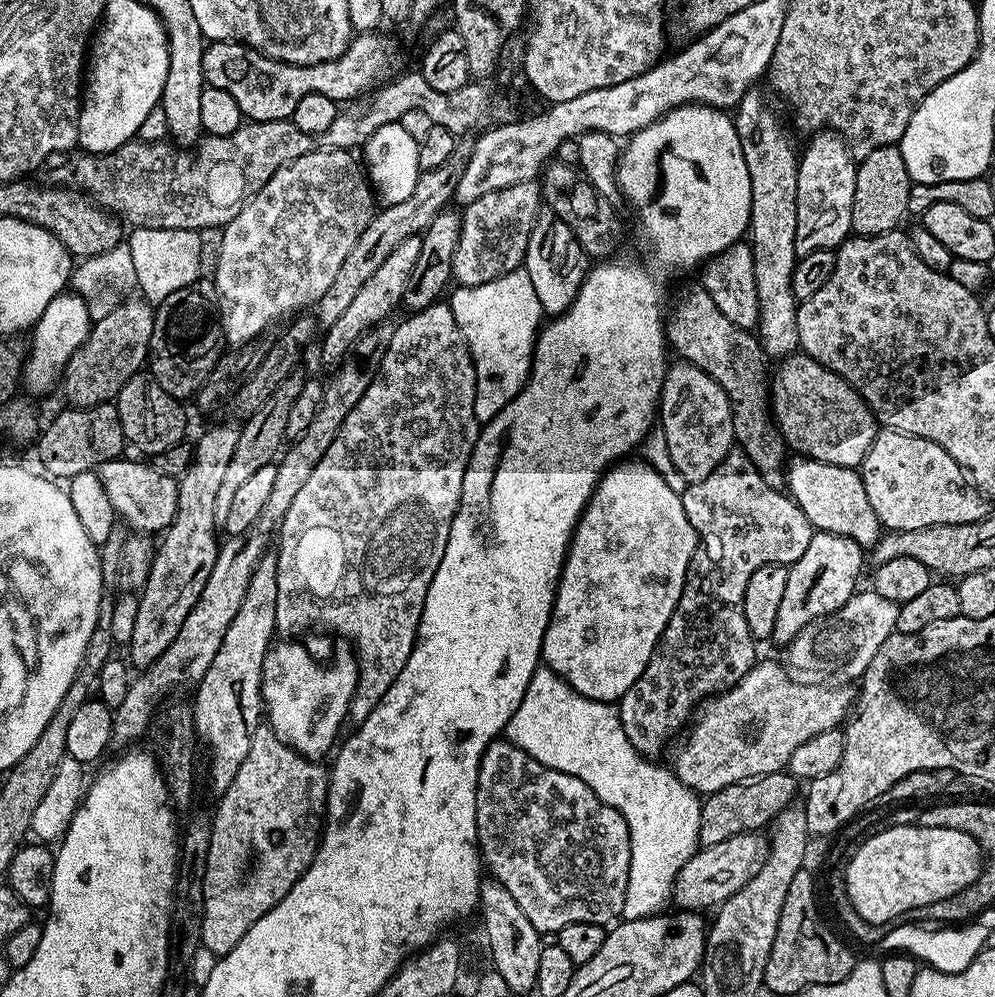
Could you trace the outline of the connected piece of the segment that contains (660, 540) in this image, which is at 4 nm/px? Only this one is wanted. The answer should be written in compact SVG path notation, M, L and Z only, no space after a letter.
M628 458L623 462L617 462L601 476L592 491L588 504L584 507L584 513L580 515L580 521L576 523L576 532L568 543L568 557L564 559L564 569L560 575L560 581L556 587L556 597L552 607L552 617L546 626L546 634L542 638L542 650L540 651L543 663L554 674L558 674L578 694L582 694L591 700L606 700L618 702L638 682L642 670L646 670L646 662L650 662L650 654L654 654L656 643L660 641L660 635L666 630L674 610L678 606L678 598L684 589L684 583L688 577L688 567L692 556L696 552L696 531L690 526L690 518L686 518L686 510L682 506L682 495L670 490L662 474L658 470L645 464L643 459Z

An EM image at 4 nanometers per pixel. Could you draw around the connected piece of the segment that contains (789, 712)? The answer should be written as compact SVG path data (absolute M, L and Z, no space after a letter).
M763 660L753 664L749 672L732 688L705 700L698 715L691 721L686 735L679 741L681 744L676 752L674 771L676 777L693 792L711 794L731 784L743 784L753 776L785 771L790 762L790 754L794 754L802 742L814 738L814 734L840 728L853 711L858 695L855 687L847 688L844 684L799 684L796 680L784 677L786 668L783 663L780 665L772 660Z

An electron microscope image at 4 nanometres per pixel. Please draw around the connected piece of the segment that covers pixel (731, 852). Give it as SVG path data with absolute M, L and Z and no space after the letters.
M760 832L734 834L734 838L726 838L726 842L714 842L714 846L703 846L696 851L676 877L674 896L680 899L679 907L684 910L712 910L742 890L742 886L762 870L768 857L770 844L762 837Z

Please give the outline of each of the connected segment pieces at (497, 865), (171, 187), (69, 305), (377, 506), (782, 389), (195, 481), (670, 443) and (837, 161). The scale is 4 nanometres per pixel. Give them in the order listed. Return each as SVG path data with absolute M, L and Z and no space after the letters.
M497 738L482 754L482 762L478 770L478 786L476 787L476 839L483 863L490 871L491 879L502 882L514 902L526 918L542 934L555 934L562 930L562 926L570 926L570 922L594 922L605 926L619 921L624 915L624 899L626 898L626 886L630 878L630 830L626 826L626 818L614 810L614 806L606 806L582 778L574 774L566 774L562 770L554 770L550 766L540 764L533 756L526 754L526 750L519 748L507 738Z
M291 119L258 120L241 124L234 134L205 135L191 150L172 142L148 143L133 138L118 150L84 152L76 164L57 170L55 183L83 192L93 204L137 228L220 230L280 167L313 149L314 137L298 130Z
M64 291L55 296L54 301L46 306L42 318L34 325L27 354L24 357L22 384L34 394L46 393L61 377L69 358L83 344L90 334L93 321L88 314L85 300L76 293Z
M437 302L421 312L405 315L405 320L393 327L392 337L384 351L380 369L370 382L366 394L346 414L346 422L338 430L334 442L330 442L330 450L322 454L322 462L314 466L310 478L302 485L302 490L290 502L290 510L286 510L286 518L278 529L278 544L284 547L284 560L278 563L278 602L276 603L276 626L283 632L304 632L307 628L325 628L328 632L337 632L340 636L349 636L356 643L354 655L360 670L356 683L356 693L348 711L353 721L365 720L378 706L380 699L390 690L394 678L402 674L402 666L406 666L406 658L410 658L412 648L416 644L418 626L422 618L422 606L426 602L426 590L430 590L430 582L434 578L434 570L438 570L438 562L442 562L442 554L446 554L446 538L450 538L450 526L454 522L454 514L462 498L462 478L468 469L470 454L474 450L476 440L480 436L481 421L474 414L474 394L476 393L476 371L470 350L462 338L462 330L458 330L458 322L452 313L452 305L448 302Z
M797 354L783 357L777 364L776 373L770 376L770 407L785 445L812 460L859 469L878 431L868 403L814 358Z
M216 424L201 434L200 441L195 441L192 462L178 480L178 510L172 524L162 533L164 541L156 544L150 574L138 592L140 600L133 638L126 645L127 659L133 669L150 667L172 645L174 638L178 638L178 630L182 622L186 622L186 614L194 610L194 602L198 602L198 594L202 594L202 586L206 586L206 578L210 578L210 570L214 570L220 549L216 540L218 521L215 503L226 465L238 446L239 437L237 425Z
M676 362L669 367L660 391L658 424L666 438L670 459L689 484L706 478L734 447L730 402L722 386L693 364Z
M821 130L811 133L808 145L799 153L798 230L794 234L797 257L814 250L840 247L852 232L852 207L857 161L847 140L838 132Z

